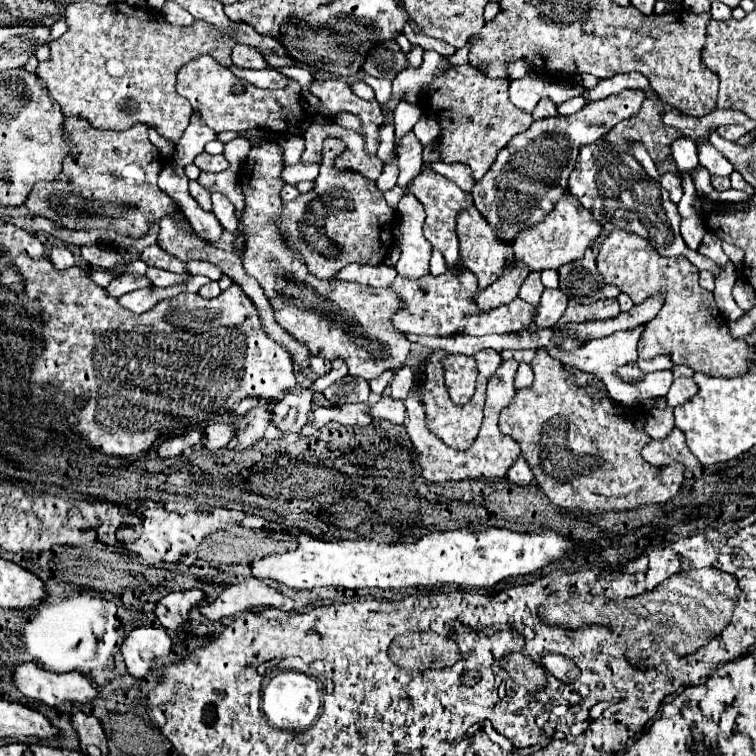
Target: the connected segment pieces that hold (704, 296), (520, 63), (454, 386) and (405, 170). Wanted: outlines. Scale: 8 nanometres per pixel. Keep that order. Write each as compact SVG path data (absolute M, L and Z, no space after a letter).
M614 231L602 241L596 265L604 283L616 285L634 303L642 303L658 291L666 299L662 311L646 325L638 343L638 355L642 359L666 355L674 365L688 365L706 375L744 375L748 371L752 363L748 361L750 349L746 339L734 339L730 335L728 323L718 311L712 293L698 285L698 269L686 257L660 257L646 239L626 231Z
M523 59L510 62L507 68L510 80L521 79L528 75L530 70L530 63Z
M448 355L442 359L442 367L450 399L456 405L466 405L474 395L474 383L478 375L476 359L464 355Z
M408 131L400 139L396 153L398 153L398 167L400 167L400 175L398 175L396 185L406 189L406 187L410 187L412 179L422 171L422 165L424 165L422 163L422 147L412 131Z

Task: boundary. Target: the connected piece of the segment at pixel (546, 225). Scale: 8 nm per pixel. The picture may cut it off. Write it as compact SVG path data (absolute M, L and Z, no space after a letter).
M566 193L542 223L524 229L518 235L512 249L516 259L524 261L532 271L544 271L544 269L558 269L564 263L582 259L586 247L590 247L598 237L600 237L600 225L594 221L590 211L578 207L578 201L574 201L570 193Z

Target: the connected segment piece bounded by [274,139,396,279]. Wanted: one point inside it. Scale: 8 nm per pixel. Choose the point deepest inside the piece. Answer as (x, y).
(343, 219)

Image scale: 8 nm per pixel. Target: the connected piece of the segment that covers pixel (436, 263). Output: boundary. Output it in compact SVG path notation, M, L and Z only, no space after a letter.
M432 249L432 257L430 257L430 273L432 275L440 275L440 273L446 272L446 261L442 257L440 251Z

